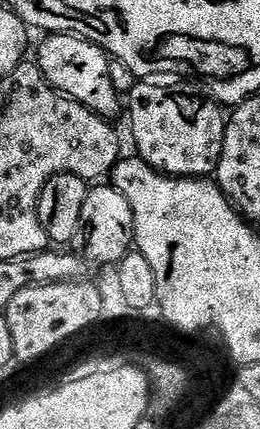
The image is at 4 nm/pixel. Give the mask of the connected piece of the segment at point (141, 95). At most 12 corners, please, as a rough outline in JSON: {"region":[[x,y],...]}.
{"region":[[149,83],[127,94],[138,158],[212,176],[222,104]]}

